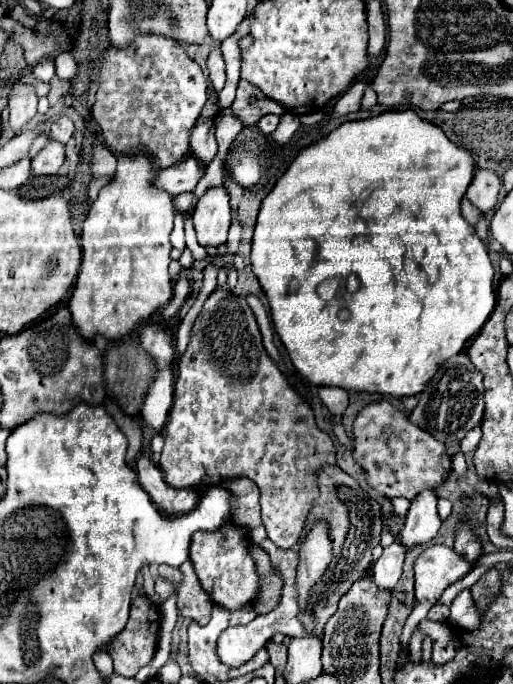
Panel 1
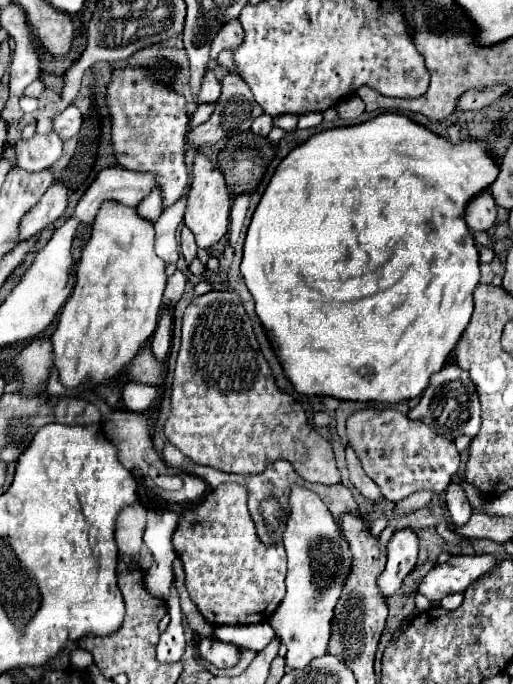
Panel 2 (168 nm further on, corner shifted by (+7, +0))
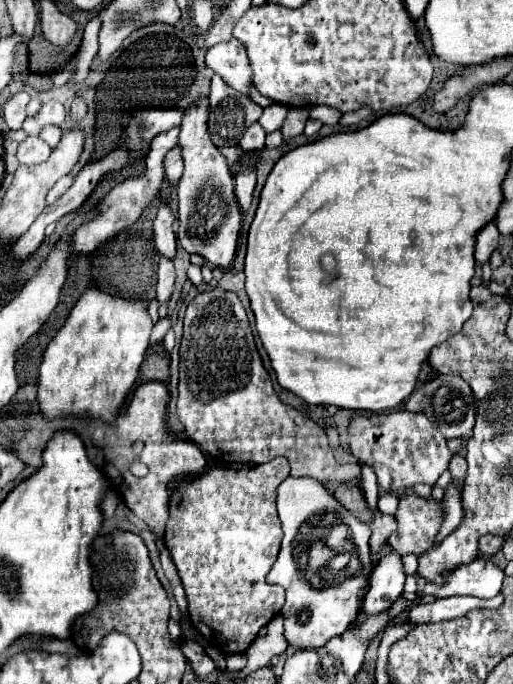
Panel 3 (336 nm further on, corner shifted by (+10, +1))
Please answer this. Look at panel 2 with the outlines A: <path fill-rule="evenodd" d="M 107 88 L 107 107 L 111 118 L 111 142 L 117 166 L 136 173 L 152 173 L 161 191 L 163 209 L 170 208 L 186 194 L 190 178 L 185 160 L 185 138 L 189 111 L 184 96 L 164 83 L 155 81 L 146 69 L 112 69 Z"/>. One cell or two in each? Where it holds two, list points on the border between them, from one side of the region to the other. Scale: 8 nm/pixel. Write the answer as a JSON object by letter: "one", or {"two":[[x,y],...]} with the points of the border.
{"A":"one"}

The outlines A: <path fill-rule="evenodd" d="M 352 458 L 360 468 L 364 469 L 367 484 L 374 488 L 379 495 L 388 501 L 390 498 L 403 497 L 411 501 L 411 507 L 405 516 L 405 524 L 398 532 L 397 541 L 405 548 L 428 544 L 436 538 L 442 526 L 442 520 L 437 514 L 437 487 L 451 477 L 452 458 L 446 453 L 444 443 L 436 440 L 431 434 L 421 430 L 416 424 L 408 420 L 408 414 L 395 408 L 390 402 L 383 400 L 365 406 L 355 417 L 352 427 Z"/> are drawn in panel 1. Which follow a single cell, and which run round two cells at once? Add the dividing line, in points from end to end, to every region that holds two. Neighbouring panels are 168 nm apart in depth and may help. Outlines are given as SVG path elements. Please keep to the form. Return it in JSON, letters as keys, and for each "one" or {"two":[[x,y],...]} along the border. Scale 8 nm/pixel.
{"A":{"two":[[436,487],[428,486],[420,490],[409,500]]}}

